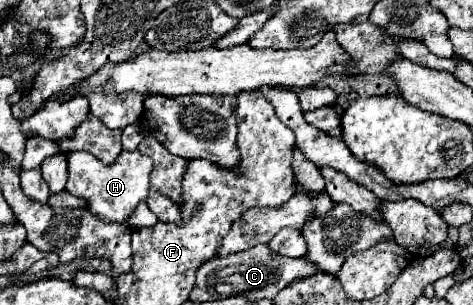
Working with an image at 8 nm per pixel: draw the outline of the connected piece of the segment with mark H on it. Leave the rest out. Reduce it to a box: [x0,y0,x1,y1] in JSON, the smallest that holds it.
[66,151,152,225]

